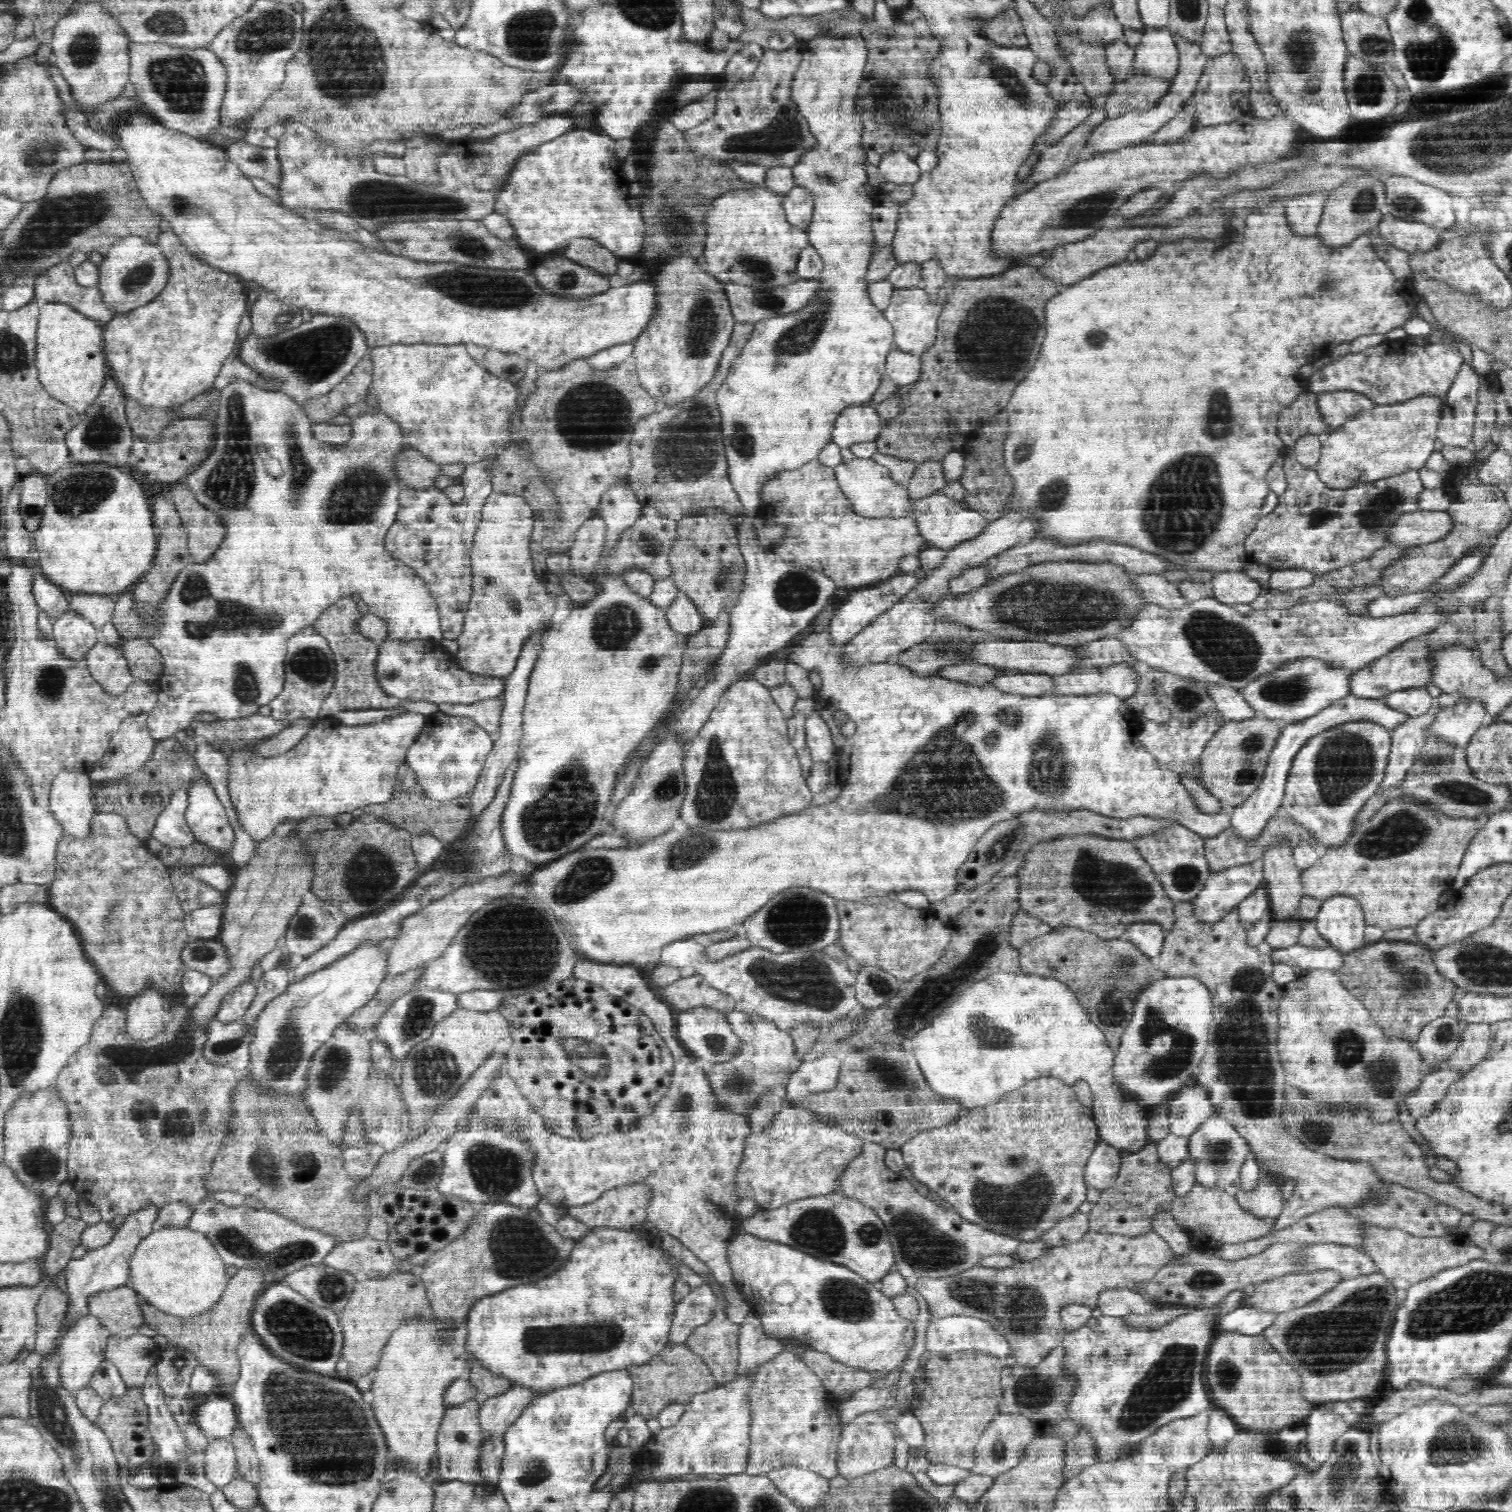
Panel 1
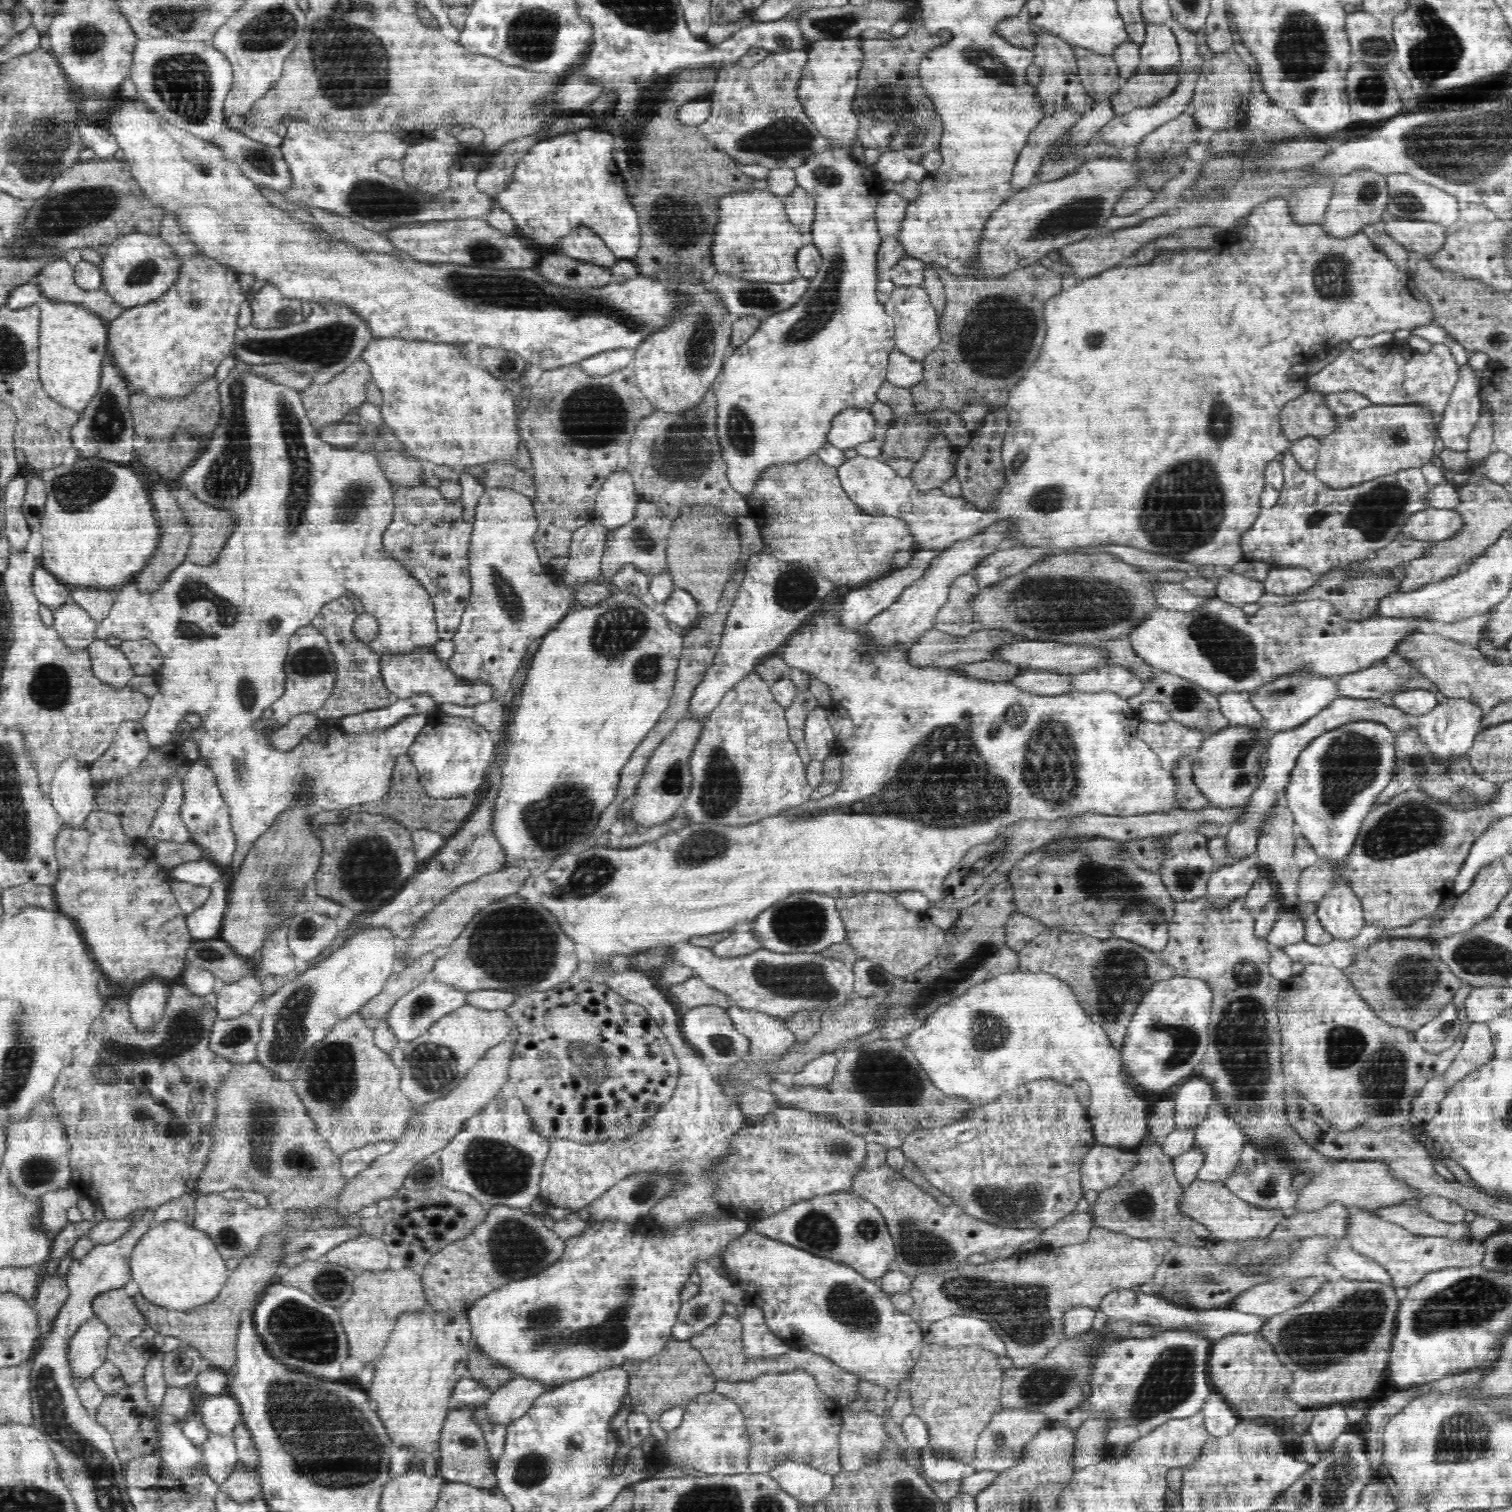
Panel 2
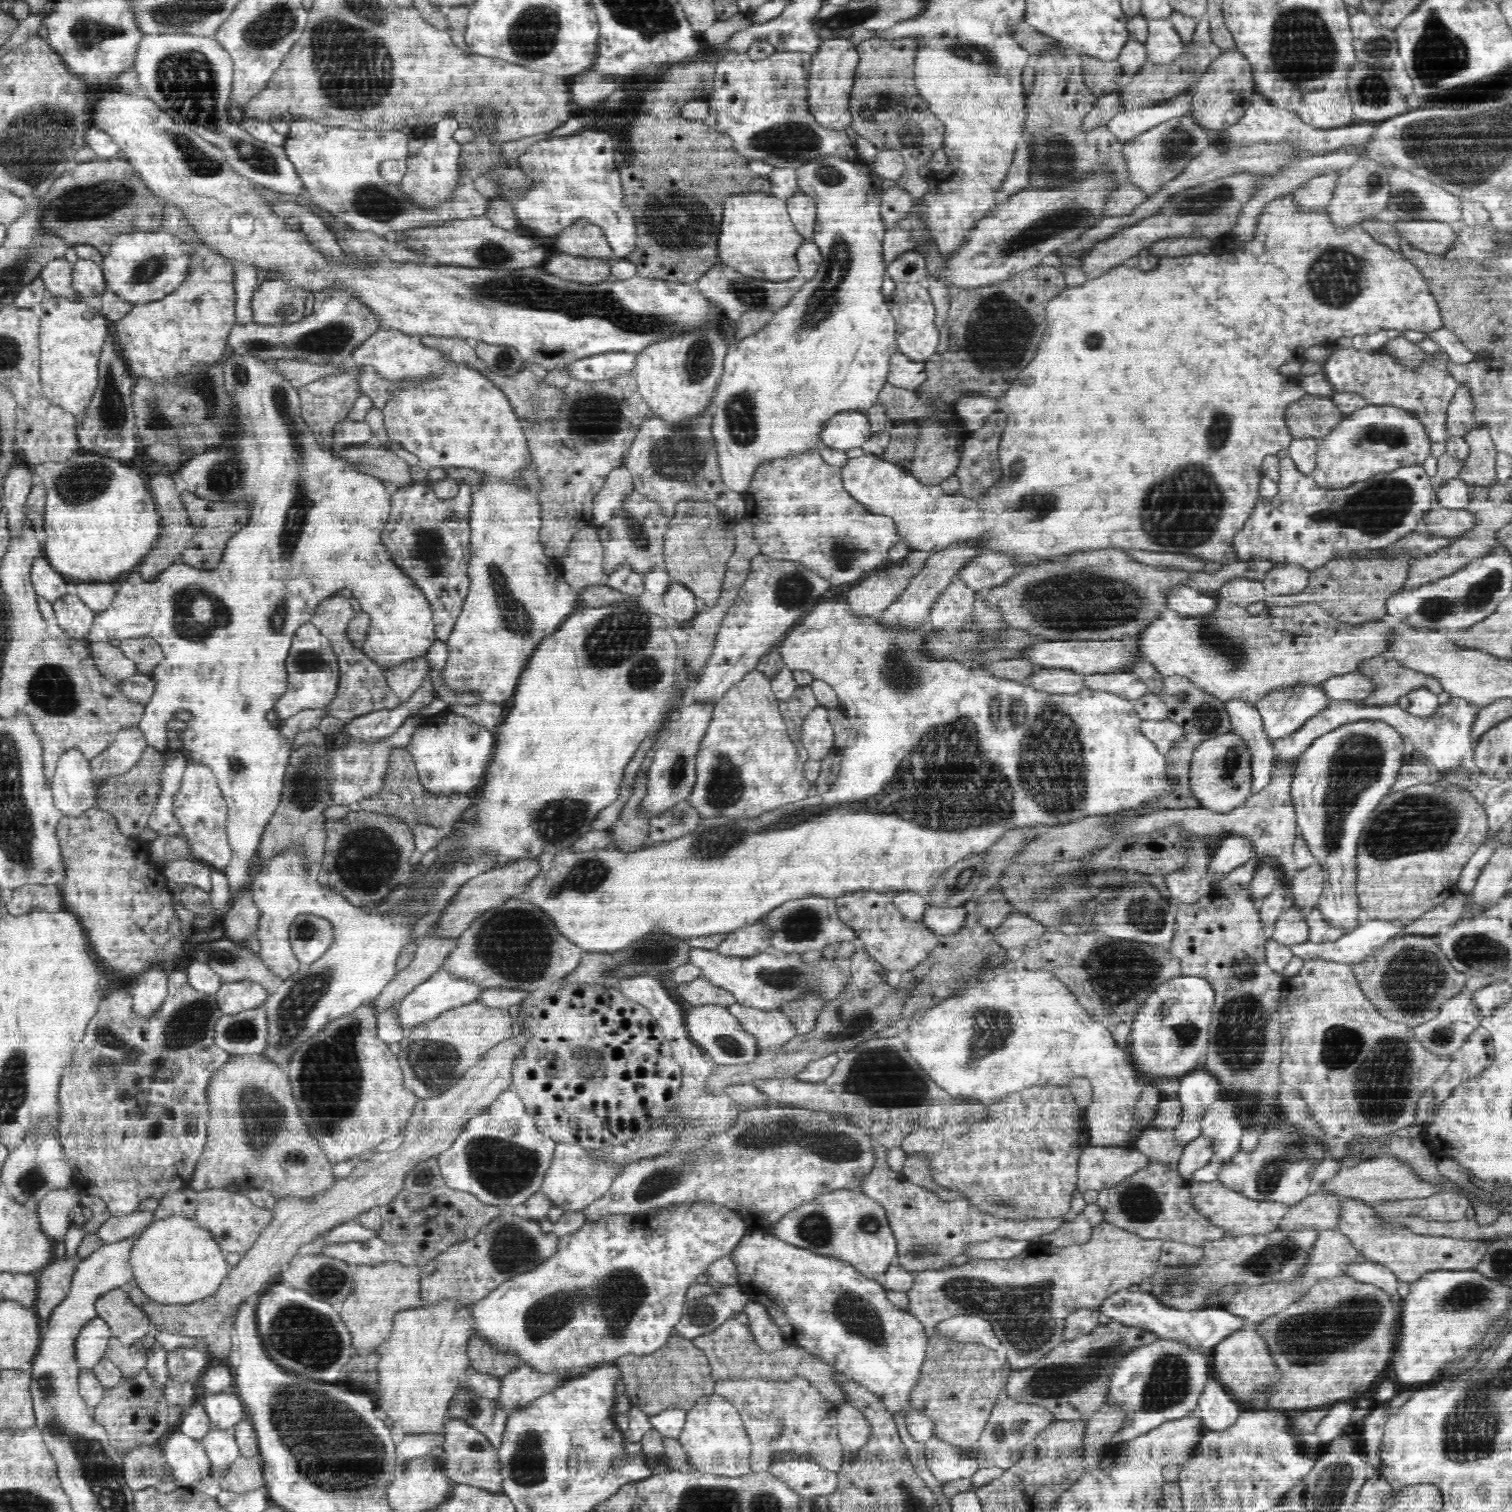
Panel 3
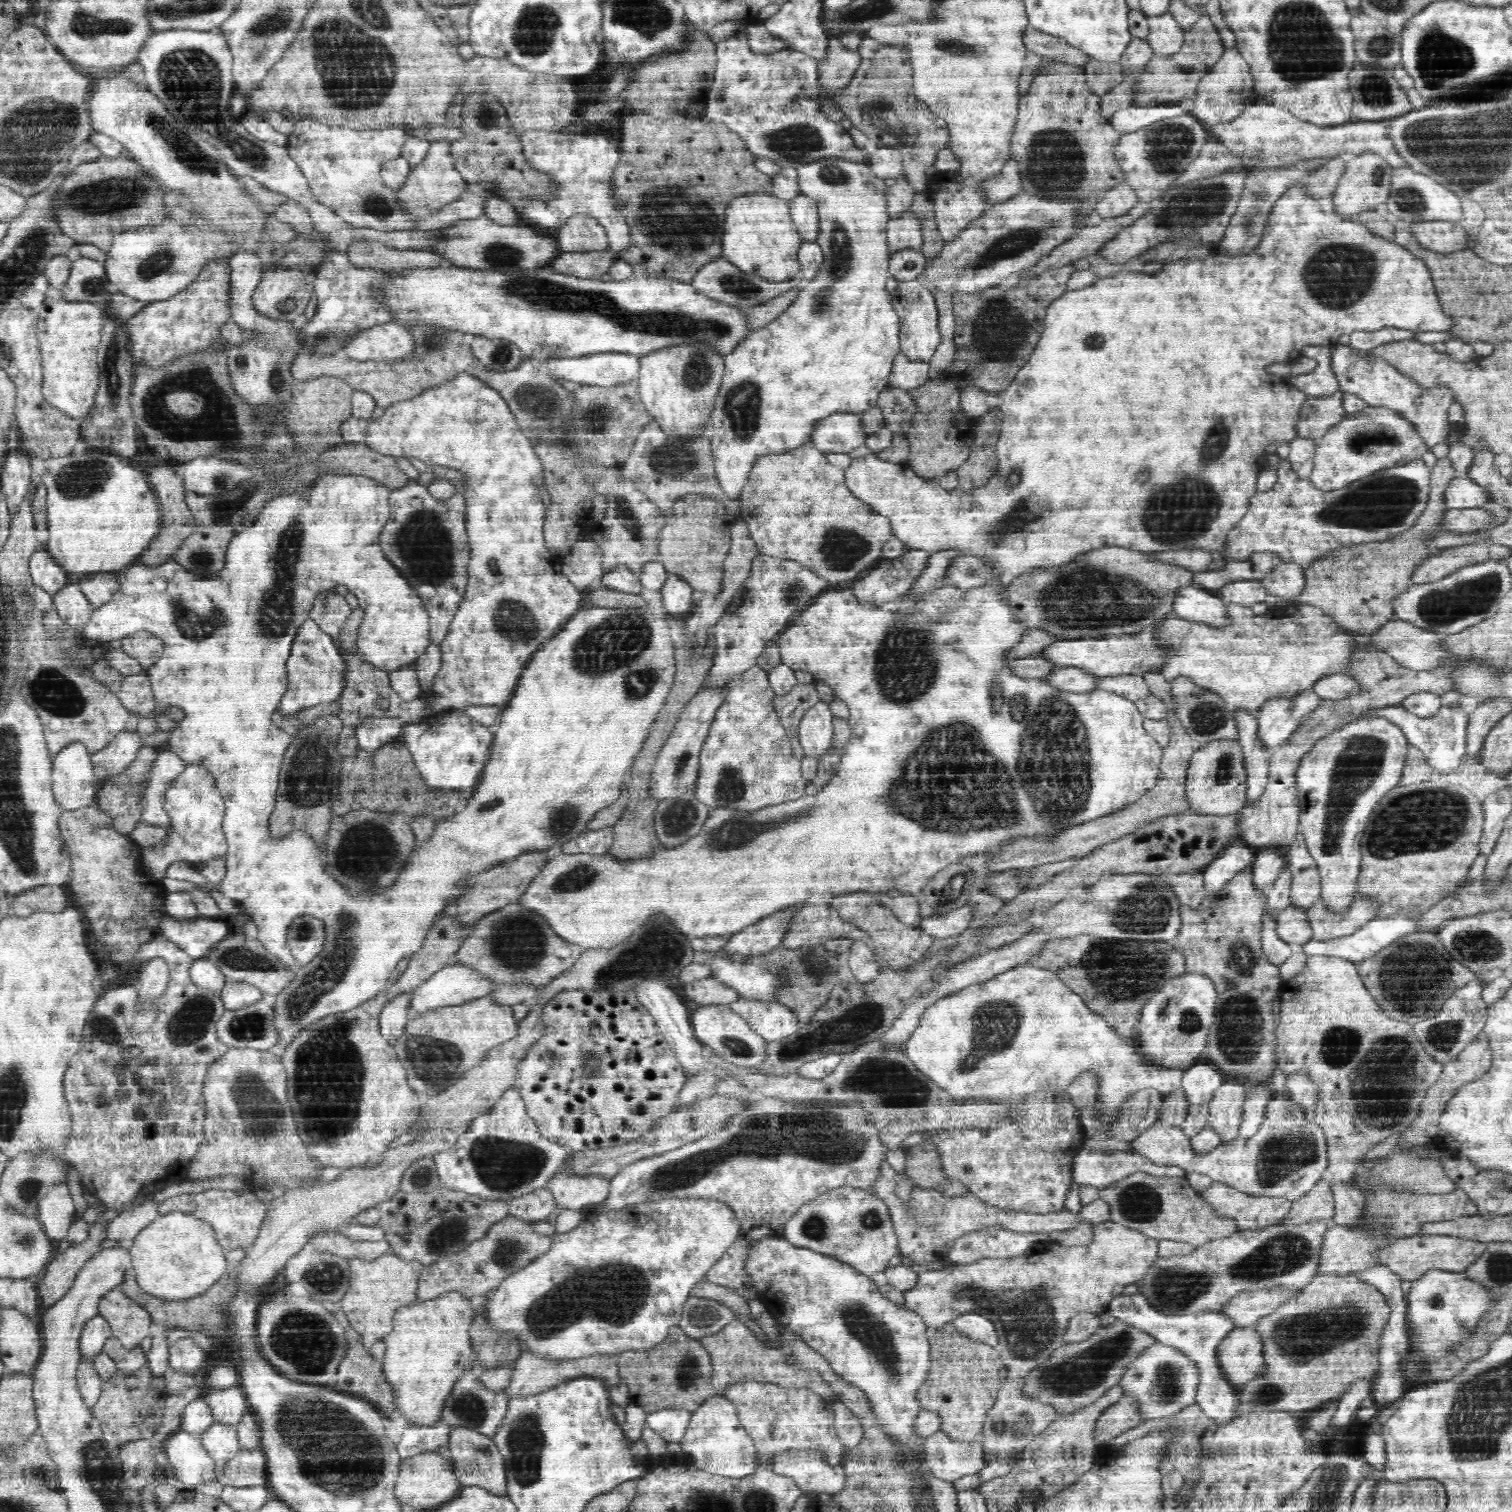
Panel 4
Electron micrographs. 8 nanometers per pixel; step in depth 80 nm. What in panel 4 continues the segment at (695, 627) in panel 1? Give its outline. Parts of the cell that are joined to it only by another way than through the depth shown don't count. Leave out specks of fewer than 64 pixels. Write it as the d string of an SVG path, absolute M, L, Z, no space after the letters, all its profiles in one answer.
M667 574L660 588L660 594L663 606L670 616L680 618L694 606L692 602L694 590L691 584L678 574Z

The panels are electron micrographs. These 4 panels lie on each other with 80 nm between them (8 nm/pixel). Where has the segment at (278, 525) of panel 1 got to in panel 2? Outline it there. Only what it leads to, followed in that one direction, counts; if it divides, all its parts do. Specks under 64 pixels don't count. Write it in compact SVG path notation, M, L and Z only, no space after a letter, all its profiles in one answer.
M235 357L234 364L230 366L228 374L224 376L224 380L222 380L219 386L220 398L223 405L223 420L220 422L220 426L215 428L212 442L206 444L206 447L197 455L197 458L184 468L179 478L180 483L184 484L183 487L188 489L194 496L199 497L200 500L238 512L240 528L236 528L232 536L227 540L223 551L219 554L220 560L216 560L210 566L203 567L185 560L176 565L176 568L172 568L168 572L168 576L154 589L140 588L136 578L122 585L109 612L106 613L104 618L98 621L97 630L95 631L95 639L102 641L107 641L109 638L117 638L120 641L152 640L164 656L163 664L154 675L155 682L158 685L156 695L150 699L148 710L146 710L146 714L141 720L141 727L144 729L147 741L152 747L162 748L176 741L172 737L172 732L177 730L176 722L184 721L183 717L185 714L196 712L200 716L200 726L194 728L196 729L195 731L192 730L190 733L185 734L184 737L192 740L194 744L198 744L198 761L206 763L217 776L217 785L221 790L222 798L226 801L229 808L232 840L236 845L233 860L230 863L230 868L228 868L230 870L230 876L232 876L228 879L231 882L232 878L239 878L247 854L255 842L270 828L272 820L284 808L288 808L289 797L292 796L292 784L296 782L297 773L300 772L300 766L301 768L307 768L309 776L315 778L315 796L318 799L320 810L348 809L355 804L361 805L364 802L378 800L387 794L390 784L390 774L392 774L392 768L394 768L396 758L399 755L407 753L408 748L410 748L416 736L420 734L421 728L427 722L428 715L420 713L407 716L404 720L400 720L396 726L392 726L390 730L386 730L386 732L356 735L344 733L341 729L328 728L326 732L321 733L319 743L304 741L298 743L291 750L280 750L276 748L274 735L272 735L273 732L270 727L262 725L264 719L261 719L261 716L264 714L264 710L271 708L271 704L274 704L286 691L285 682L287 681L287 674L285 673L284 665L285 659L288 656L292 636L301 627L310 625L324 604L330 600L334 600L334 598L338 598L338 596L344 595L344 592L350 590L362 602L364 612L370 614L378 624L378 633L372 641L368 642L368 648L380 660L388 657L412 656L415 652L422 651L426 648L431 649L439 639L435 608L432 599L430 599L430 595L428 595L425 588L420 586L420 583L412 578L412 575L398 561L395 561L387 553L385 546L382 544L382 534L384 534L388 524L390 524L390 520L392 520L392 510L394 508L392 498L395 487L382 475L382 471L378 469L376 459L372 458L372 455L363 454L365 447L368 449L373 447L370 442L378 438L376 432L369 426L367 428L367 432L369 433L364 442L358 443L352 446L352 448L341 449L340 447L333 447L331 444L318 438L316 430L314 430L314 427L308 421L308 417L306 417L306 411L299 391L290 388L286 384L280 384L278 380L272 380L270 376L264 376L262 372L255 372L255 366L256 364Z

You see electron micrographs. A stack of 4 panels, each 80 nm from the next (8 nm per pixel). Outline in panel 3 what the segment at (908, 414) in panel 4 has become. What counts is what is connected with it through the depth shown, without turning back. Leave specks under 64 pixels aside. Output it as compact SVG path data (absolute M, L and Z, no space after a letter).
M886 383L878 392L878 403L887 411L887 418L893 425L914 422L936 414L934 408L926 406L916 393L907 388L900 388Z

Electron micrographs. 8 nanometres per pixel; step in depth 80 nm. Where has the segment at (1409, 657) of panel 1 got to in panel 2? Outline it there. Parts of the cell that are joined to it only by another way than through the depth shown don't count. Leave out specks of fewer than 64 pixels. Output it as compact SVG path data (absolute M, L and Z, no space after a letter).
M1394 653L1383 662L1383 666L1370 666L1367 669L1342 675L1334 679L1337 697L1356 700L1380 698L1385 690L1392 690L1402 682L1408 672L1415 672L1410 663L1401 660Z

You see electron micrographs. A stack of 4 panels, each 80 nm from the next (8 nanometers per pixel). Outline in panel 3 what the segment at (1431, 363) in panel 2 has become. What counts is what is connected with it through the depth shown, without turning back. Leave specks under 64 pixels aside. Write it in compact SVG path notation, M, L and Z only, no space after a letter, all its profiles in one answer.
M1350 347L1331 348L1330 358L1326 361L1324 369L1336 392L1359 395L1370 405L1388 405L1408 412L1409 416L1422 423L1430 444L1432 442L1448 444L1453 437L1447 427L1447 410L1452 397L1457 393L1458 385L1444 371L1442 363L1426 365L1414 371L1402 366L1384 352L1361 351Z

